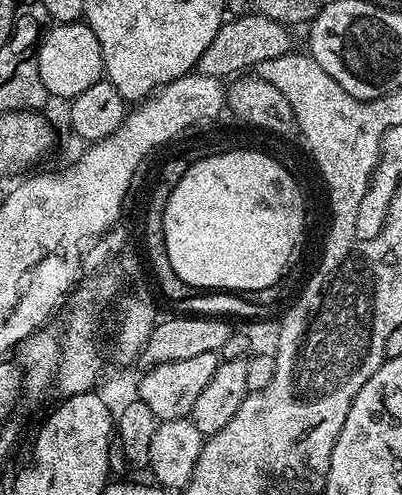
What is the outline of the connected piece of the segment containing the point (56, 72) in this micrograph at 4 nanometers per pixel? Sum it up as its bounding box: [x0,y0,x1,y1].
[39,22,104,102]

